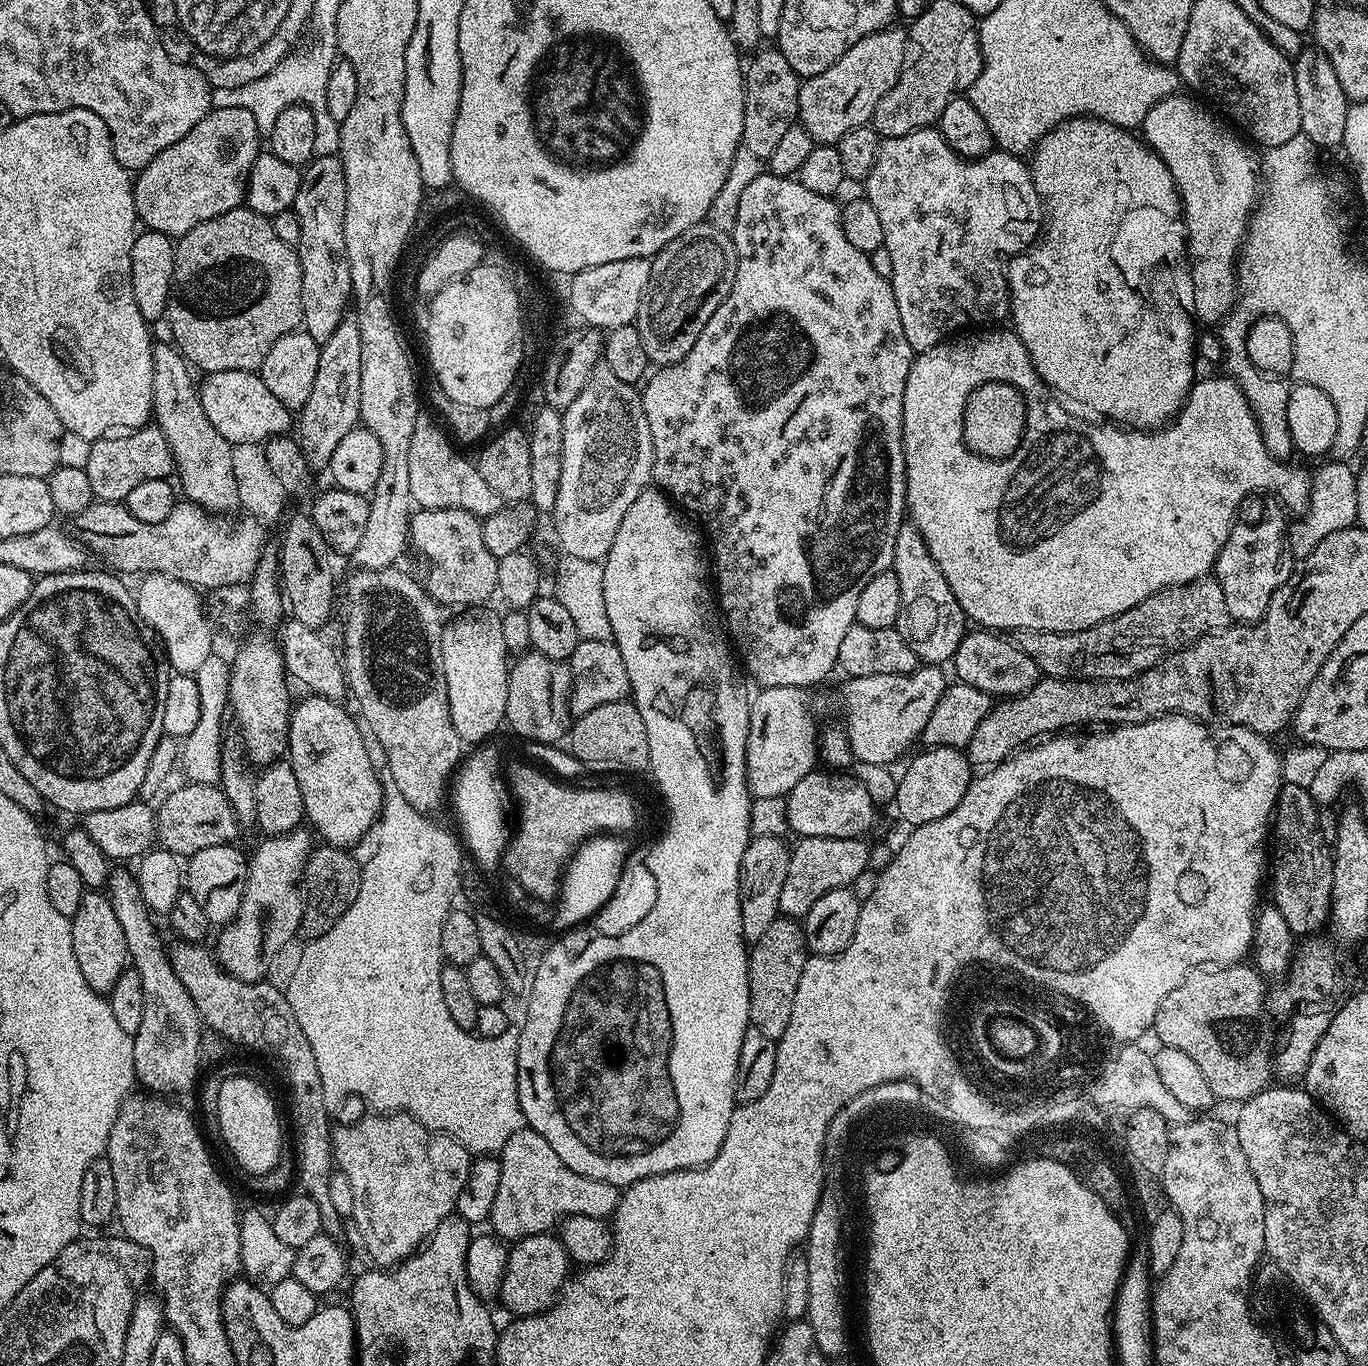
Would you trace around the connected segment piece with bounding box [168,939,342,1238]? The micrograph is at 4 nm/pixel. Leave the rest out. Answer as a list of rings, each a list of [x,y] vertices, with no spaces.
[[[177,939],[176,945],[168,948],[168,957],[174,966],[174,974],[186,986],[194,1006],[198,1010],[204,1028],[212,1028],[222,1034],[233,1045],[241,1044],[260,1056],[273,1056],[284,1080],[288,1083],[288,1096],[292,1099],[292,1140],[296,1143],[296,1164],[294,1163],[294,1176],[302,1187],[303,1195],[314,1198],[318,1202],[318,1210],[322,1214],[321,1229],[327,1235],[339,1237],[342,1218],[338,1210],[334,1210],[330,1203],[330,1178],[334,1171],[332,1159],[333,1125],[328,1125],[328,1107],[330,1101],[324,1093],[322,1074],[318,1074],[318,1058],[314,1058],[314,1050],[310,1050],[310,1042],[306,1042],[306,1034],[302,1034],[302,1026],[298,1026],[298,1018],[294,1018],[294,1010],[290,1010],[290,1002],[283,991],[280,992],[274,985],[264,980],[244,982],[242,978],[234,978],[216,960],[216,953],[211,947],[200,942]]]

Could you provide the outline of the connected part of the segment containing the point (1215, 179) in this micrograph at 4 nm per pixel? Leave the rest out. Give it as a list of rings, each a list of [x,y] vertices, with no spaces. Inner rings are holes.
[[[1170,95],[1155,104],[1146,114],[1142,136],[1166,162],[1180,189],[1180,206],[1186,217],[1186,268],[1192,271],[1191,307],[1195,319],[1220,322],[1231,313],[1238,296],[1236,262],[1262,188],[1262,160],[1223,119],[1215,120],[1202,105],[1191,100],[1191,95],[1180,95]]]

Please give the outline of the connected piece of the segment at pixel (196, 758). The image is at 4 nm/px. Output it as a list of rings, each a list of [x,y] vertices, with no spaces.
[[[213,650],[211,654],[202,661],[202,666],[198,666],[198,670],[194,674],[196,684],[198,686],[199,701],[201,703],[201,713],[198,723],[195,724],[194,730],[183,738],[179,745],[180,768],[183,769],[185,777],[193,784],[214,784],[219,785],[220,782],[220,751],[221,745],[225,740],[226,731],[224,731],[224,712],[226,716],[226,707],[228,703],[228,673],[230,664],[227,659],[223,660],[219,656],[219,651]]]

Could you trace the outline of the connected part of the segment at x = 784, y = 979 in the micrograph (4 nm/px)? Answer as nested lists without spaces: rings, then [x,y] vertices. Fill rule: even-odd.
[[[777,918],[774,926],[751,945],[748,953],[748,993],[751,1027],[762,1030],[774,1041],[790,1026],[790,1010],[794,1010],[794,994],[798,994],[798,978],[809,958],[804,942],[804,929],[795,919]]]

